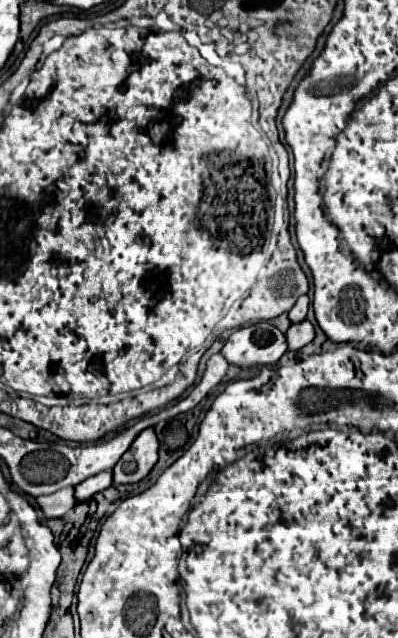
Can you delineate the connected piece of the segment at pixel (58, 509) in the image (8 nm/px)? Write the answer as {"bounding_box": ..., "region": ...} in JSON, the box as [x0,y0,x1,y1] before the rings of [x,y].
{"bounding_box":[37,486,77,518],"region":[[[71,486],[71,488],[59,490],[59,492],[49,494],[49,496],[39,496],[37,498],[37,504],[43,510],[43,514],[49,516],[49,518],[63,516],[65,512],[69,512],[77,504],[77,498],[73,498],[73,490],[75,488]]]}

